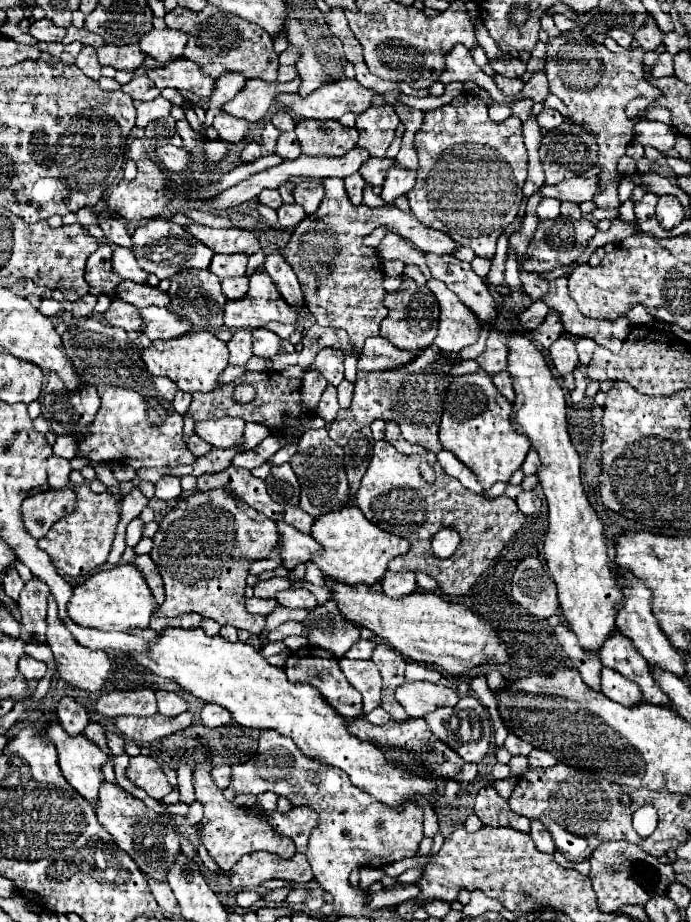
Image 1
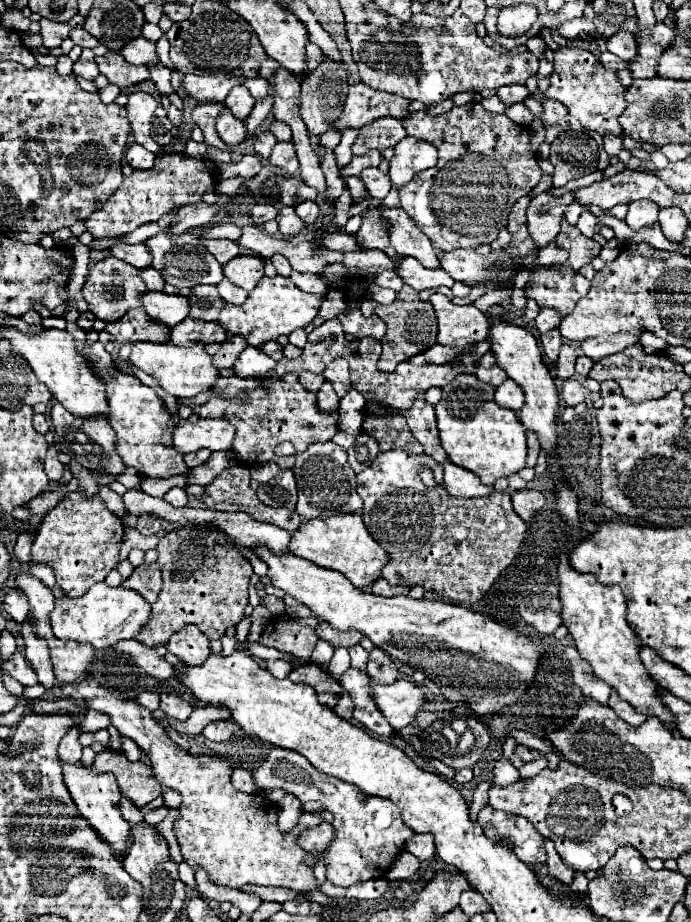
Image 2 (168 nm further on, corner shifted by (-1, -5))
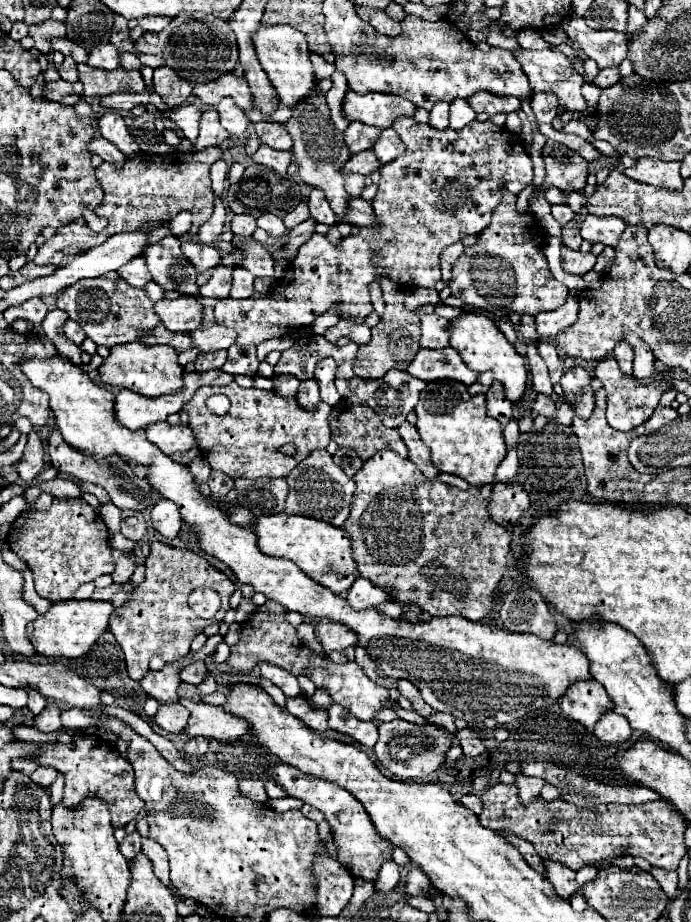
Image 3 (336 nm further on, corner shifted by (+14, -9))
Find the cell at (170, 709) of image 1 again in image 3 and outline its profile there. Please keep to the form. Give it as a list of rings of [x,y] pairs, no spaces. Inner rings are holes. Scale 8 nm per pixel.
[[[176,702],[176,704],[160,704],[154,724],[158,724],[166,732],[182,732],[188,722],[188,710]]]

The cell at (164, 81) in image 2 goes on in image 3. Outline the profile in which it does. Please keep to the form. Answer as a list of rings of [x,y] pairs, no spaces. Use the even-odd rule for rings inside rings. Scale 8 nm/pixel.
[[[122,52],[120,66],[122,66],[124,70],[142,70],[142,62],[140,62],[134,54],[130,54],[130,52]]]

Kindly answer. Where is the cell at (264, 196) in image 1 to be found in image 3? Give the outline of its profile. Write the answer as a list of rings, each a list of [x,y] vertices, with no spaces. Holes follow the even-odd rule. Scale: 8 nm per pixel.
[[[236,214],[230,230],[240,236],[252,236],[252,232],[256,230],[256,220],[250,214]]]

